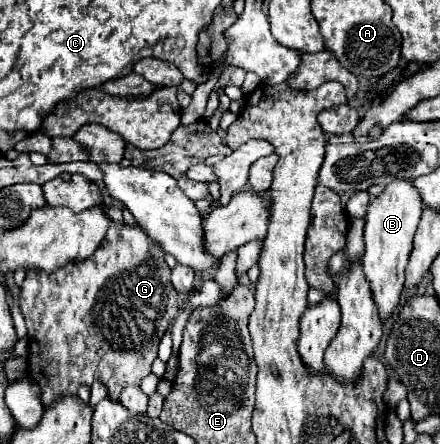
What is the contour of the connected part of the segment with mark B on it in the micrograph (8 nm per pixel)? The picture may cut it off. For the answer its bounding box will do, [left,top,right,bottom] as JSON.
[362,178,424,320]

